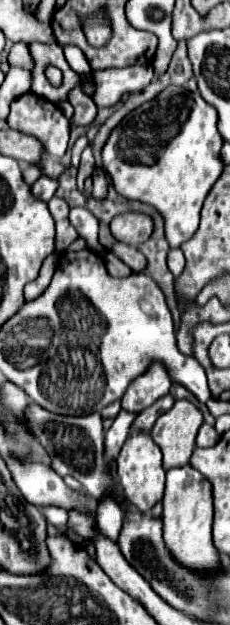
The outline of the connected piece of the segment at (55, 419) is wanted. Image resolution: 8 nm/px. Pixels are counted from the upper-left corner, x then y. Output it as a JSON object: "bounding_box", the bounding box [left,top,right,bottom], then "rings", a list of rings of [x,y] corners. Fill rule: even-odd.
{"bounding_box":[26,403,114,499],"rings":[[[30,403],[26,419],[28,419],[28,427],[32,429],[32,433],[50,453],[52,467],[58,475],[78,477],[78,481],[82,483],[82,487],[86,489],[90,497],[100,499],[106,489],[112,493],[114,481],[112,477],[106,475],[106,467],[104,467],[104,429],[102,429],[100,413],[66,417],[66,415],[50,413],[36,403]]]}

